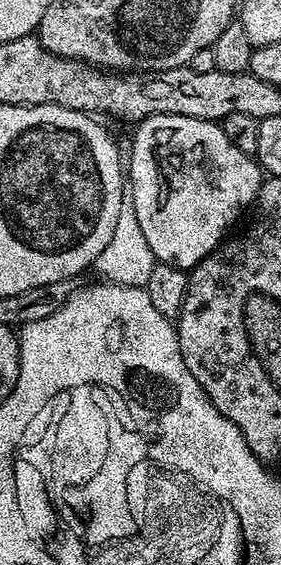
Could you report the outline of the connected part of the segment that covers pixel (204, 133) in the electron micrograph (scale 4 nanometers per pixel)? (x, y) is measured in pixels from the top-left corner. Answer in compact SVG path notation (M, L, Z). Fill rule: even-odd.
M154 114L144 118L142 122L134 127L135 139L131 142L131 166L129 162L129 199L136 209L137 224L142 235L145 236L146 243L151 247L156 263L173 265L179 270L191 271L201 260L205 260L215 249L219 247L220 242L228 237L231 222L235 222L243 214L243 209L250 207L259 194L259 188L265 181L265 175L256 159L252 155L241 152L241 148L233 145L233 140L225 136L222 125L219 122L206 122L197 120L189 116L180 114Z

